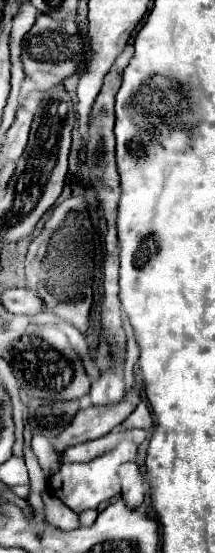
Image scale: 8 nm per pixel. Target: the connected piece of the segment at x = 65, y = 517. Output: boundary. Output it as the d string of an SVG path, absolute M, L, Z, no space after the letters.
M43 493L43 503L45 503L45 519L47 523L59 527L59 529L75 529L79 527L77 515L63 503L59 501L55 495L51 493Z

